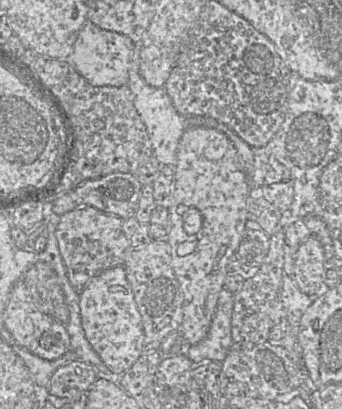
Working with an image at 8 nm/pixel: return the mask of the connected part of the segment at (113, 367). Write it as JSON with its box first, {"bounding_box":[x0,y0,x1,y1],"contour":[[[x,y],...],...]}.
{"bounding_box":[80,266,143,374],"contour":[[[123,266],[112,267],[90,279],[80,292],[80,317],[87,341],[113,374],[123,374],[142,355],[143,321]]]}

